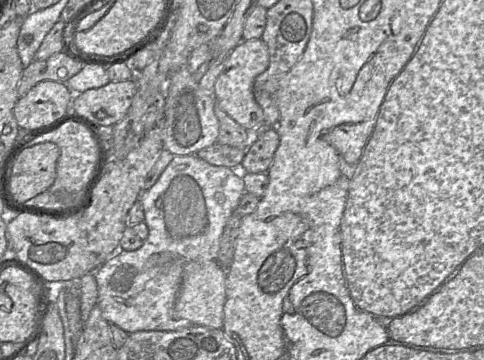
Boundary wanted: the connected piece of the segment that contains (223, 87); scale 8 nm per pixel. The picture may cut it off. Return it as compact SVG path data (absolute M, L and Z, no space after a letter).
M252 39L247 41L241 41L233 50L228 54L225 60L224 68L219 74L213 87L213 96L216 103L228 116L235 120L238 124L244 127L246 130L258 129L258 128L270 128L264 127L264 114L260 105L256 102L253 85L256 77L263 73L269 65L269 52L266 43L260 39Z

